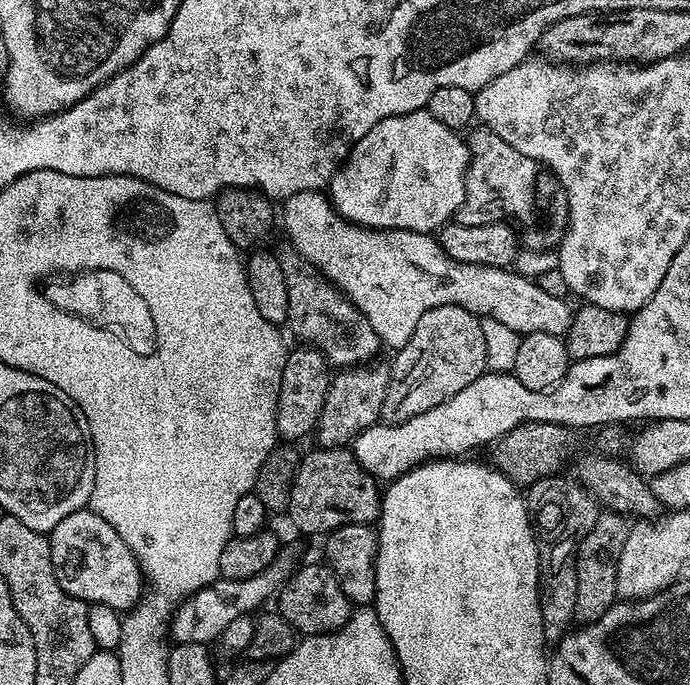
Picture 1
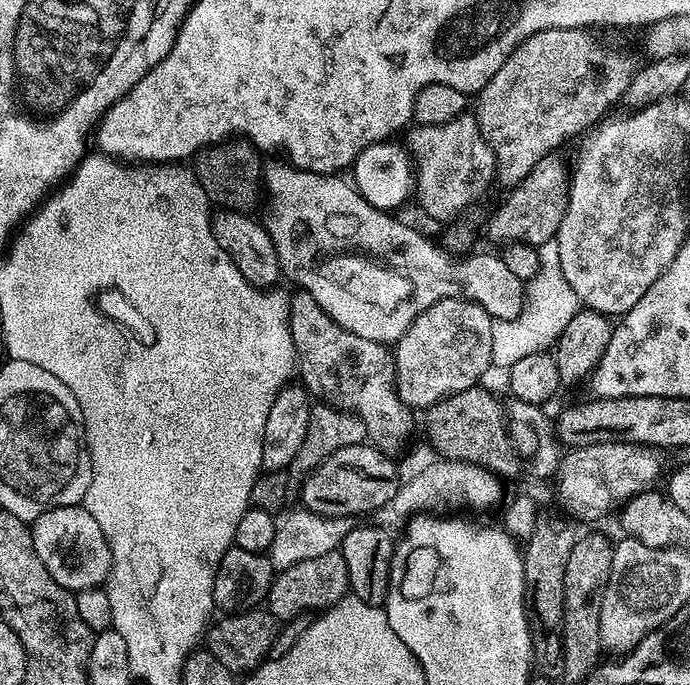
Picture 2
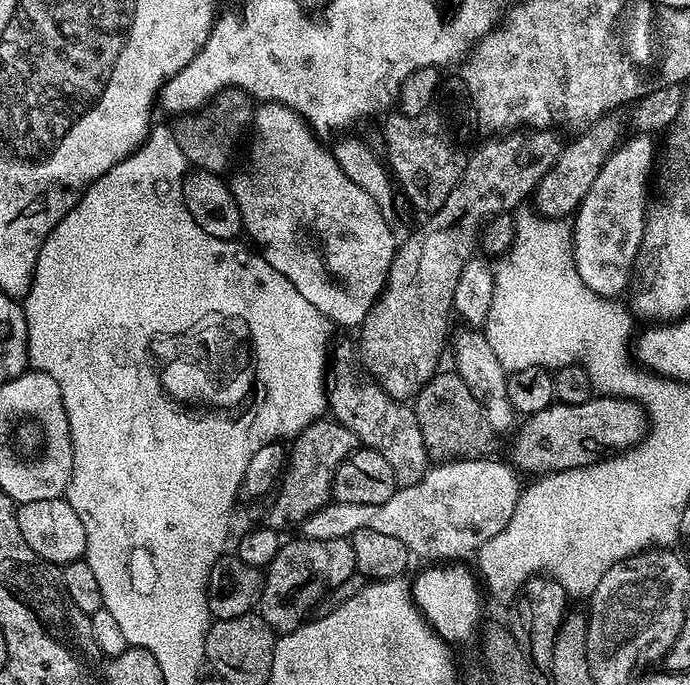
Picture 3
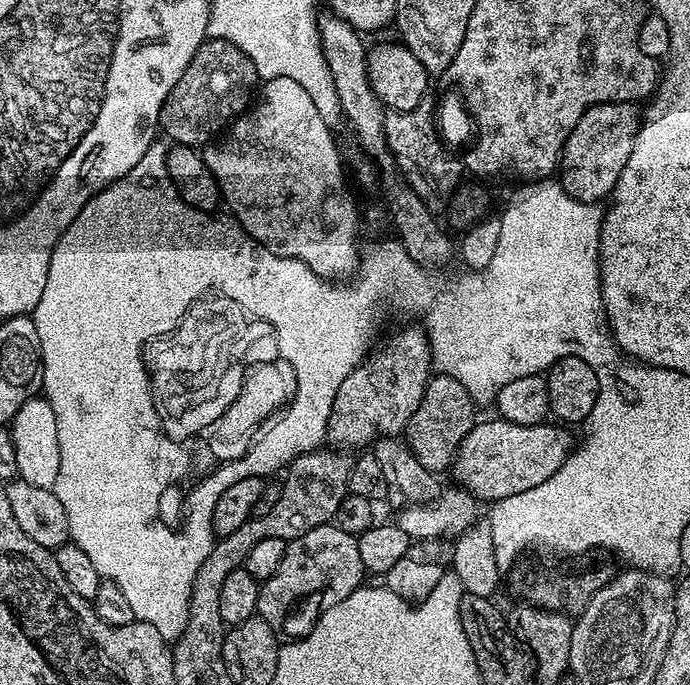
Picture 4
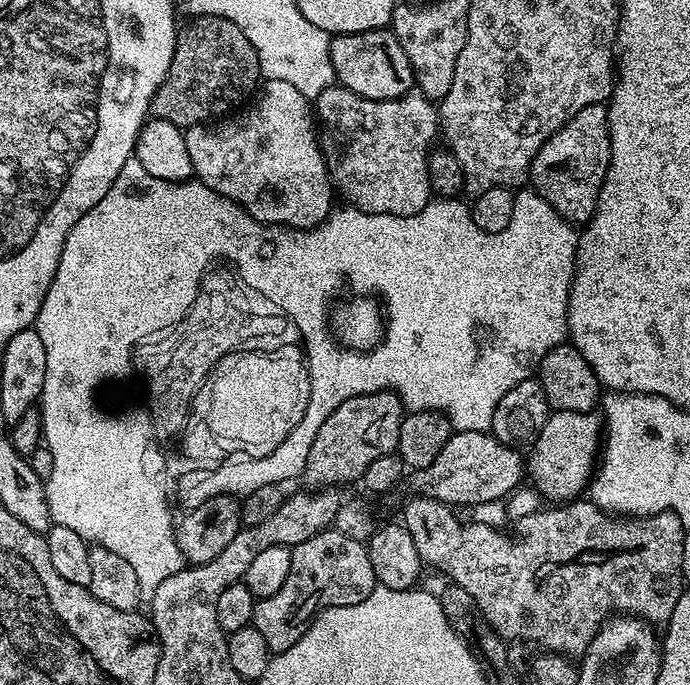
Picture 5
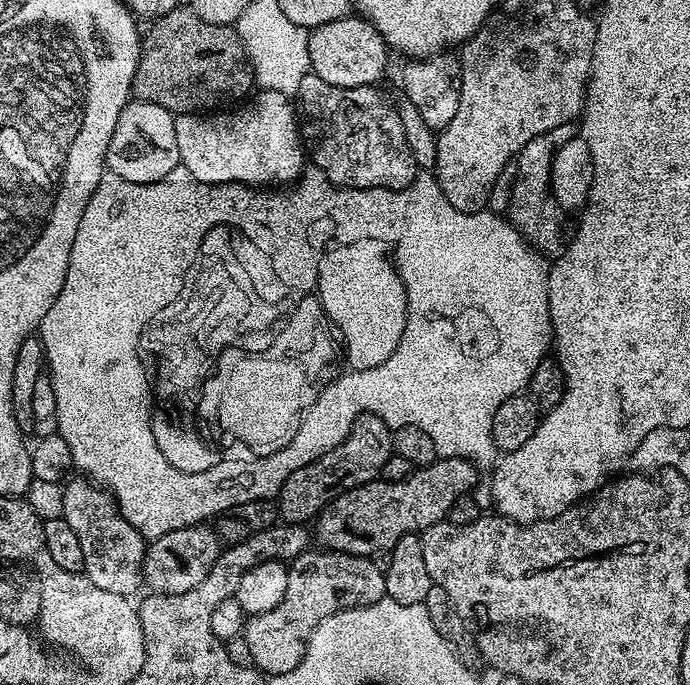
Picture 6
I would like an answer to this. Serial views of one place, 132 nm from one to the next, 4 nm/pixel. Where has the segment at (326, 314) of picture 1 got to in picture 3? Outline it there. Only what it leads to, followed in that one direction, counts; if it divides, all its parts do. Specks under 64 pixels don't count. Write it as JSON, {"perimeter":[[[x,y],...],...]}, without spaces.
{"perimeter":[[[340,356],[330,364],[330,387],[327,389],[328,407],[331,419],[344,424],[365,448],[372,448],[394,470],[399,487],[414,486],[430,467],[426,442],[422,442],[422,430],[418,426],[415,407],[405,401],[396,400],[375,380],[369,378],[348,356]]]}

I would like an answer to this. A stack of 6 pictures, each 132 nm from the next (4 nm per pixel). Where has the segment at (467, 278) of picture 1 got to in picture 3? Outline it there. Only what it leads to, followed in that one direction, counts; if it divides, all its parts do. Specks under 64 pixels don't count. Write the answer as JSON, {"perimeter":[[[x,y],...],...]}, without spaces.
{"perimeter":[[[264,102],[255,109],[254,123],[251,125],[252,132],[252,153],[248,156],[248,169],[245,172],[237,174],[233,180],[230,180],[232,196],[238,202],[238,210],[242,214],[242,222],[244,223],[243,231],[248,232],[248,236],[253,240],[255,247],[264,260],[269,262],[270,266],[274,266],[274,270],[278,270],[278,274],[282,274],[290,282],[294,282],[294,290],[298,290],[298,294],[302,294],[302,298],[306,298],[306,302],[310,302],[310,306],[314,306],[314,310],[318,310],[326,319],[332,321],[333,325],[344,328],[355,329],[364,323],[366,317],[372,312],[372,307],[376,305],[376,301],[380,298],[380,293],[384,291],[388,282],[388,271],[392,265],[393,258],[396,257],[396,249],[398,247],[398,236],[392,233],[393,225],[383,216],[382,210],[374,202],[374,198],[370,198],[366,191],[356,186],[339,168],[338,162],[335,160],[333,153],[327,148],[324,149],[321,141],[315,132],[309,128],[298,113],[290,110],[281,104],[273,104]]]}

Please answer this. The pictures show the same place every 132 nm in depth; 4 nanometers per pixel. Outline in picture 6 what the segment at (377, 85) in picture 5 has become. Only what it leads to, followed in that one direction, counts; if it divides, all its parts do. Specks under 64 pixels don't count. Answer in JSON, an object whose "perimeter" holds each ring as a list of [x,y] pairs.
{"perimeter":[[[349,14],[338,18],[338,22],[326,22],[326,26],[311,29],[308,34],[311,75],[330,82],[330,86],[343,88],[366,88],[379,85],[384,71],[388,68],[388,43],[378,34],[378,30],[359,14]]]}

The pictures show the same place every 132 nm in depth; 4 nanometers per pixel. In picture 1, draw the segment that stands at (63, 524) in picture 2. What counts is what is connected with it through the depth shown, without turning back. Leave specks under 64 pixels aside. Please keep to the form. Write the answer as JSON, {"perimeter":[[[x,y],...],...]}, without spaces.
{"perimeter":[[[81,510],[66,514],[48,536],[54,570],[62,590],[88,604],[105,604],[117,610],[136,607],[146,588],[144,573],[135,554],[98,513]]]}

